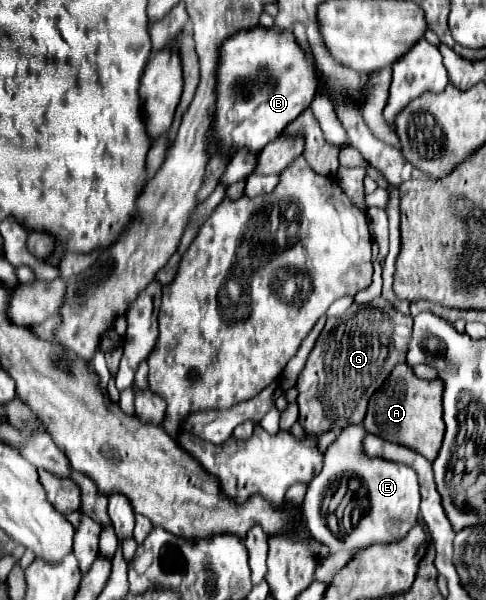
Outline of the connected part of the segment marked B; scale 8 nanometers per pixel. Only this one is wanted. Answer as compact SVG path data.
M253 27L253 29L243 29L235 35L231 35L223 47L221 47L221 57L219 57L219 67L217 67L217 121L215 121L215 133L219 137L215 153L225 151L233 155L239 149L249 149L253 153L259 153L267 143L277 139L281 131L293 123L305 109L311 107L313 97L317 91L325 91L329 99L331 97L331 87L327 77L317 69L311 53L307 53L295 39L291 29L281 29L281 27Z

